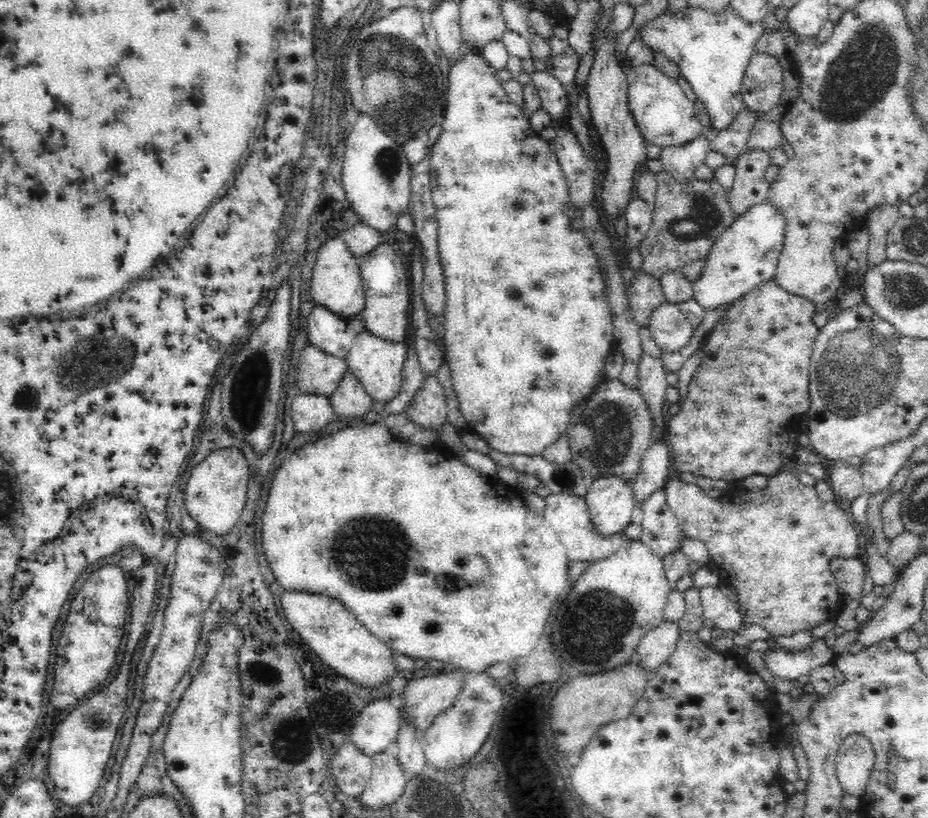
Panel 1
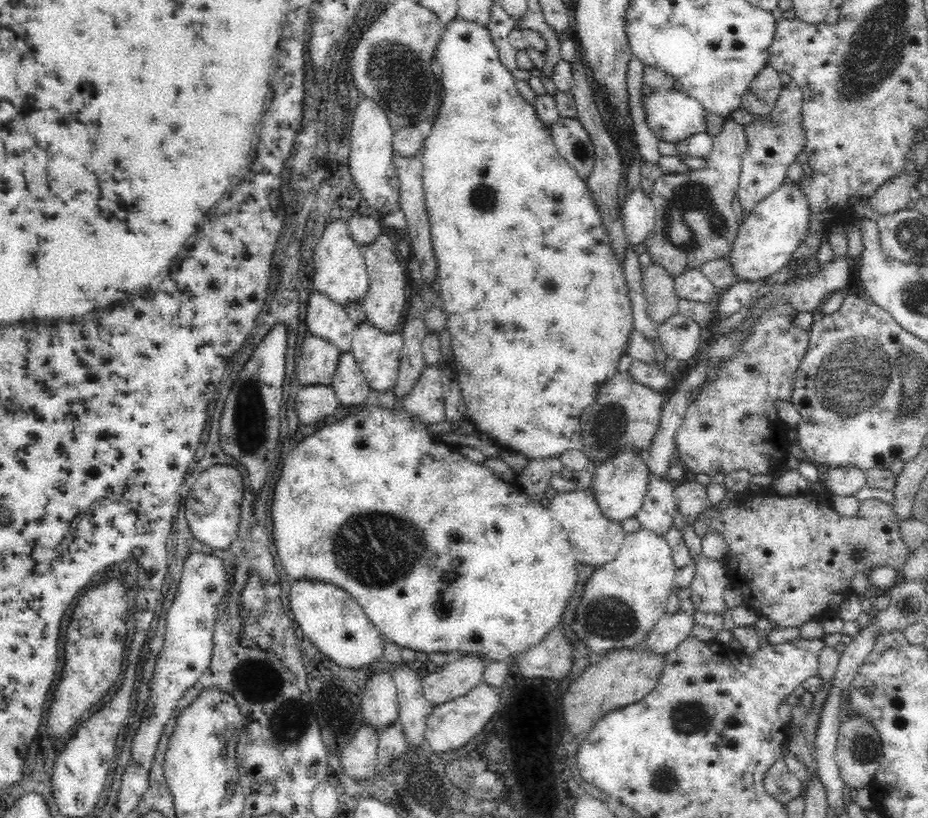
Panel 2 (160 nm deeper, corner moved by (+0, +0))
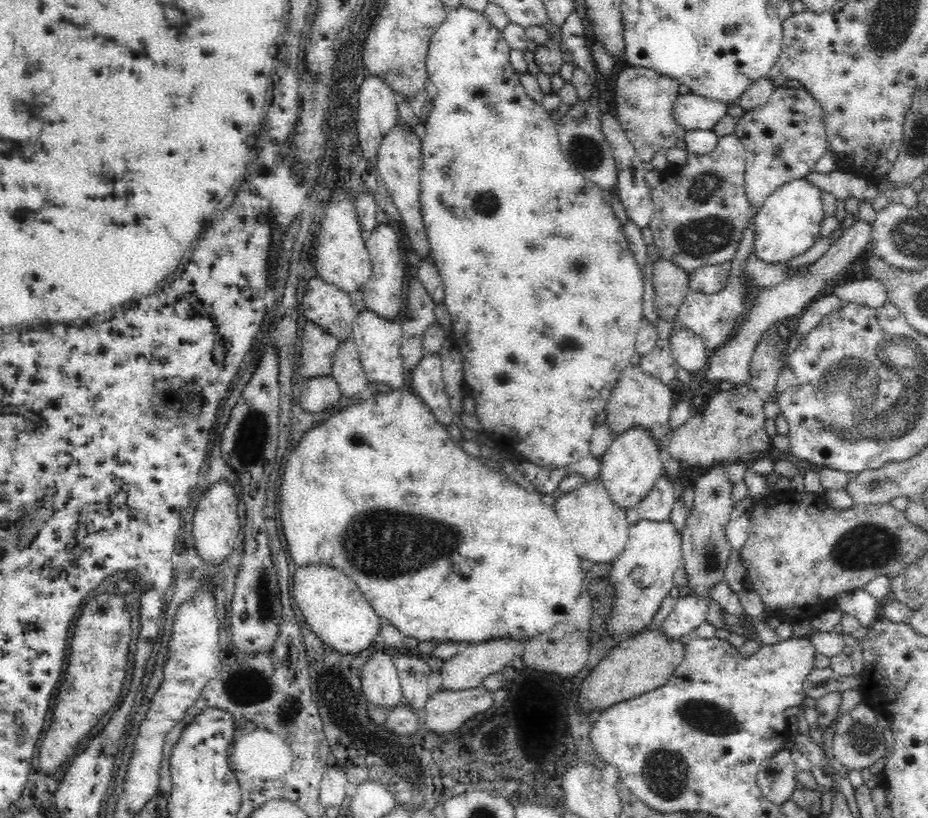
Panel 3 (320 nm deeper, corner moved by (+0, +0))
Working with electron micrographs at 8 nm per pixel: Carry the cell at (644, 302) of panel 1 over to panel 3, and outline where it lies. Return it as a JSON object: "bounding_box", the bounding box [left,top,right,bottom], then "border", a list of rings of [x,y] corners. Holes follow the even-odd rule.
{"bounding_box":[652,258,690,319],"border":[[[660,258],[653,262],[652,282],[660,317],[672,319],[678,312],[690,290],[689,276],[685,269],[670,260]]]}

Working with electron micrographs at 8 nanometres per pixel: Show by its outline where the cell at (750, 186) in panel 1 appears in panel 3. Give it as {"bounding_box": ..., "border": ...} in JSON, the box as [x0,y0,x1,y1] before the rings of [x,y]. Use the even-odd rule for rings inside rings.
{"bounding_box":[735,86,829,210],"border":[[[776,86],[774,92],[772,92],[770,100],[754,110],[745,111],[742,117],[738,119],[738,124],[736,124],[735,135],[741,140],[741,143],[745,148],[745,191],[747,197],[749,198],[750,204],[757,210],[759,209],[766,199],[772,194],[779,186],[786,184],[794,179],[805,178],[805,176],[810,172],[815,170],[816,163],[822,158],[829,150],[826,132],[826,114],[823,114],[822,106],[816,102],[816,99],[806,90],[805,88],[794,88],[787,86]]]}

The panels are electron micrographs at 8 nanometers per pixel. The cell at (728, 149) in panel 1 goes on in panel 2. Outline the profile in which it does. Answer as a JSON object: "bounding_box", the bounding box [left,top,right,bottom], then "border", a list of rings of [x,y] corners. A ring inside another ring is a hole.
{"bounding_box":[644,119,747,276],"border":[[[726,119],[722,130],[713,137],[710,154],[704,159],[706,166],[689,169],[685,173],[668,173],[660,176],[652,186],[649,197],[655,206],[655,226],[644,240],[645,250],[650,252],[652,262],[663,266],[668,274],[678,276],[690,269],[698,269],[705,262],[727,257],[733,242],[737,239],[738,219],[732,209],[732,200],[737,196],[739,174],[743,154],[747,151],[744,125]]]}

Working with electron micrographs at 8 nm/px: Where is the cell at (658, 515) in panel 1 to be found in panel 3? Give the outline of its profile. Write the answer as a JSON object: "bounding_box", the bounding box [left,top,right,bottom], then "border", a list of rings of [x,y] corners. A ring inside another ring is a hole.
{"bounding_box":[637,474,674,520],"border":[[[665,474],[654,483],[653,489],[637,504],[640,519],[666,520],[674,506],[674,485]]]}

